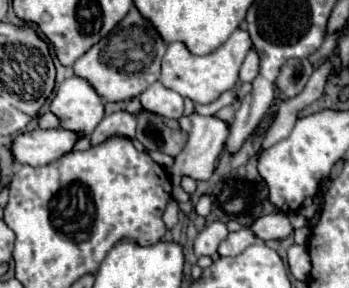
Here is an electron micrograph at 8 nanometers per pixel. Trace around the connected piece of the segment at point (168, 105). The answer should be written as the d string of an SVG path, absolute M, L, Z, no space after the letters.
M154 82L146 92L142 92L140 102L146 110L156 112L164 118L176 118L178 120L184 112L184 98L174 90L168 90L160 82Z

